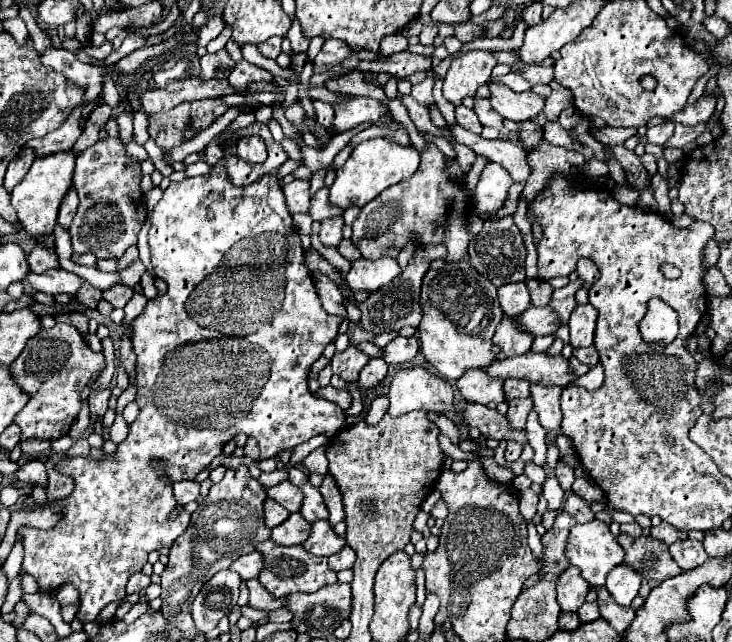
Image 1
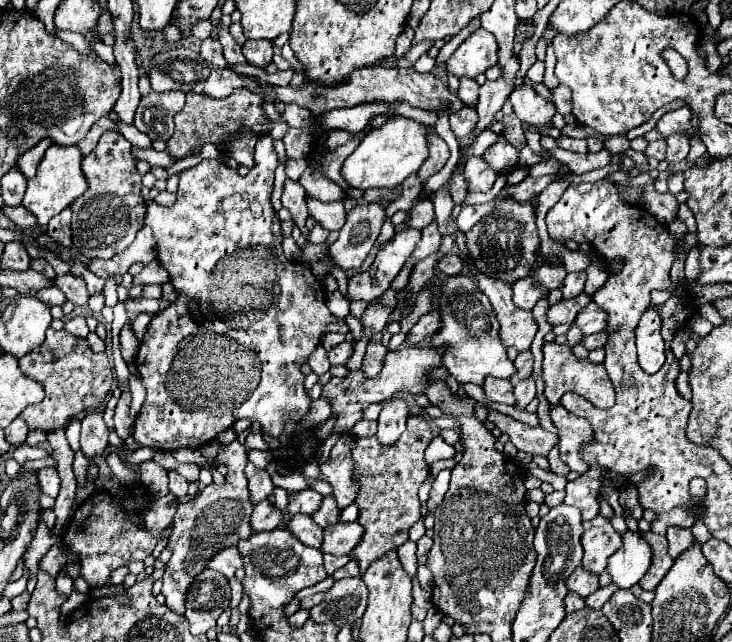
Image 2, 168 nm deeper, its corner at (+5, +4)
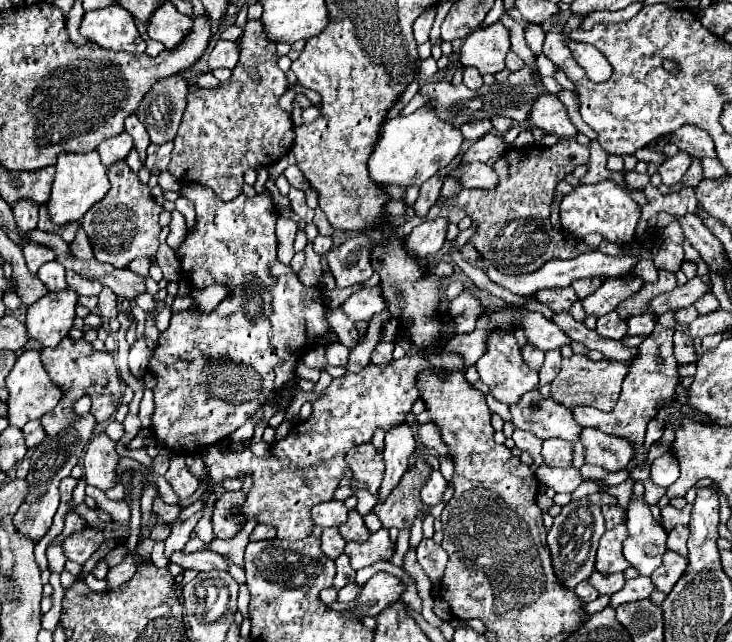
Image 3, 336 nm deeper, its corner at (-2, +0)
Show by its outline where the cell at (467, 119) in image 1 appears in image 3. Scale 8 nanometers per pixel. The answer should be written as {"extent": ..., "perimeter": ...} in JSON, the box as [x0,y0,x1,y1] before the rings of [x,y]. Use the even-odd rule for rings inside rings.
{"extent":[461,119,493,141],"perimeter":[[[473,119],[473,121],[469,121],[469,123],[463,123],[461,133],[463,133],[463,137],[465,137],[467,141],[477,141],[477,139],[483,137],[485,133],[489,133],[491,127],[493,127],[493,125],[491,125],[489,119]]]}

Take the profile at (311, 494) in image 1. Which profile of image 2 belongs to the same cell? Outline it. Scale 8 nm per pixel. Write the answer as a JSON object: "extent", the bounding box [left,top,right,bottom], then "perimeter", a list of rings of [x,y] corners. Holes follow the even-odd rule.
{"extent":[312,497,340,527],"perimeter":[[[324,497],[320,509],[312,515],[312,519],[320,525],[320,527],[330,527],[332,523],[340,523],[340,509],[334,497]]]}

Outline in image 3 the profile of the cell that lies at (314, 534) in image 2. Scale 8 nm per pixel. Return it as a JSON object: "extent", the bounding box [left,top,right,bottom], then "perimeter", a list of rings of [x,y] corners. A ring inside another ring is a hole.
{"extent":[321,527,345,559],"perimeter":[[[327,527],[327,529],[323,529],[321,549],[323,549],[323,553],[325,553],[329,559],[337,559],[337,557],[343,553],[343,547],[345,547],[345,539],[339,535],[339,529],[337,529],[337,527]]]}

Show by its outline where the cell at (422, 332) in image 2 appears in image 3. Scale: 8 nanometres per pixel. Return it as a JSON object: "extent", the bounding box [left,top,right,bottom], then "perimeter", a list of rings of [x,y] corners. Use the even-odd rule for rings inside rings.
{"extent":[447,291,483,333],"perimeter":[[[463,291],[457,299],[449,303],[447,313],[453,323],[453,333],[469,333],[475,329],[475,321],[483,313],[483,305],[477,301],[475,295]]]}

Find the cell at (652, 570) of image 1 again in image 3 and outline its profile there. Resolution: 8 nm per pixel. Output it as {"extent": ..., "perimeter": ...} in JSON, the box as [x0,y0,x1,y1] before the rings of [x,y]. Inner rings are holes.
{"extent":[651,551,687,595],"perimeter":[[[667,551],[665,557],[663,557],[661,567],[651,575],[651,581],[653,581],[655,589],[667,595],[673,589],[673,585],[677,583],[677,579],[683,575],[685,567],[687,567],[685,557],[677,555],[675,551]]]}

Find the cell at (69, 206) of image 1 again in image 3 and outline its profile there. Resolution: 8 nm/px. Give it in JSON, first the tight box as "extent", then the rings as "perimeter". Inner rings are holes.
{"extent":[69,227,93,259],"perimeter":[[[77,227],[77,235],[75,235],[73,243],[69,245],[69,249],[79,259],[91,259],[93,257],[93,251],[91,251],[91,245],[89,245],[89,239],[87,239],[83,227]]]}

